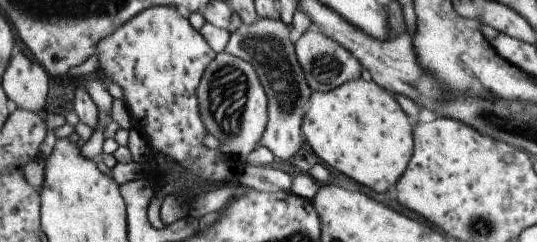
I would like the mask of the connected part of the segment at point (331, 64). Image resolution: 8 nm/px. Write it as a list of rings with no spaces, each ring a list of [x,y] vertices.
[[[314,27],[300,35],[293,46],[297,62],[303,71],[305,82],[312,92],[327,92],[344,82],[360,78],[362,67],[358,61],[332,38],[318,33],[318,30]]]

